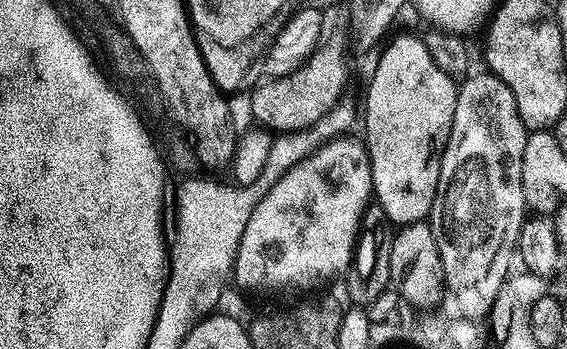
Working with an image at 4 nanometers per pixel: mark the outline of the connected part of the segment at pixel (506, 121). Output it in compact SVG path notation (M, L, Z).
M488 71L475 73L476 72L466 76L464 80L460 82L457 90L455 119L451 123L449 142L441 156L439 187L435 191L435 203L431 207L431 211L427 218L427 224L431 227L431 231L435 235L435 247L439 247L439 259L443 263L445 288L451 301L453 297L453 305L459 311L457 313L460 314L466 322L477 321L480 317L483 317L483 319L488 318L493 309L493 305L499 301L500 295L498 294L501 291L501 287L503 291L503 284L506 282L507 276L511 270L511 263L509 263L509 260L511 260L512 257L514 260L515 257L515 246L517 243L517 236L521 234L521 224L527 219L527 208L523 197L522 162L523 149L527 144L529 133L525 128L523 119L519 119L519 111L515 107L515 95L511 95L511 87L507 87L507 83L503 83L503 79L499 79Z

